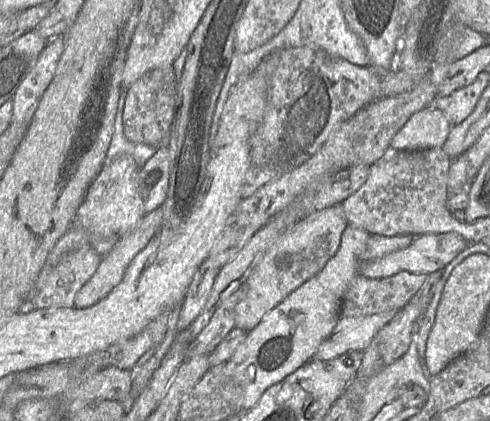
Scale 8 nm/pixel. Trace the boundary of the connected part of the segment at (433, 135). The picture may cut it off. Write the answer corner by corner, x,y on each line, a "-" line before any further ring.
426,107
408,119
394,135
390,147
407,151
442,147
451,128
441,110

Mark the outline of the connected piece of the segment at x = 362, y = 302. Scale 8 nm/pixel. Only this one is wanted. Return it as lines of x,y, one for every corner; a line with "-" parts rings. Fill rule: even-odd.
399,272
387,278
373,279
359,274
344,297
341,317
365,317
369,315
399,311
423,287
429,274

